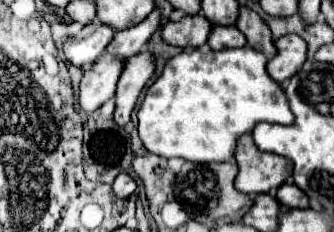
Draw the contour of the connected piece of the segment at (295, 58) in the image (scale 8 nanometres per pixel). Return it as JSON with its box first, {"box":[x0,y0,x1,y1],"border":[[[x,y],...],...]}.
{"box":[267,34,307,84],"border":[[[287,34],[287,36],[281,36],[275,40],[275,48],[277,48],[277,54],[275,54],[275,58],[271,58],[267,62],[267,74],[277,84],[283,84],[305,62],[307,44],[297,34]]]}

